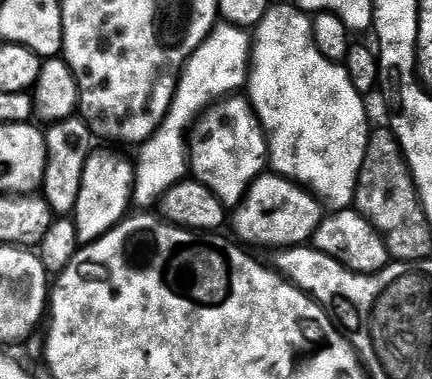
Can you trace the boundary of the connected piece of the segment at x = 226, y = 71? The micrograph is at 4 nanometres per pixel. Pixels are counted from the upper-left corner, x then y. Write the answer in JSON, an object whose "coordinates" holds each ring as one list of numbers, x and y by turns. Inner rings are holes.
{"coordinates":[[225,22,215,26,208,39,191,54,178,78,178,89,174,91,174,100,170,103,168,114,162,119,161,126,137,149,138,160,136,159,133,165,132,204,135,209,153,209,150,207,153,204,155,207,164,193,183,180,183,173,178,173,178,155,181,152,183,155,184,137,188,129,202,112,219,98,229,97,247,87,251,59,251,33,247,29]]}

